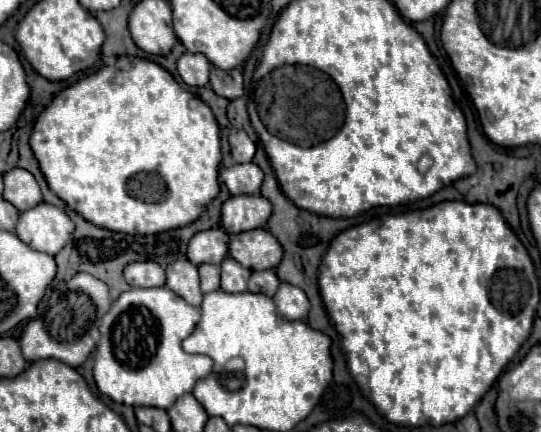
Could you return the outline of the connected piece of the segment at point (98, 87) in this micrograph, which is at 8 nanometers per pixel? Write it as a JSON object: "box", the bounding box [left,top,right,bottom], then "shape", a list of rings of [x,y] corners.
{"box":[30,56,222,234],"shape":[[[122,56],[116,60],[114,66],[104,66],[98,72],[94,72],[86,78],[80,78],[76,84],[72,84],[66,90],[62,90],[60,94],[56,94],[52,104],[38,116],[38,120],[34,124],[34,130],[30,134],[30,148],[32,148],[34,156],[38,158],[40,170],[46,176],[50,190],[54,194],[58,194],[80,216],[84,216],[92,224],[98,224],[100,228],[106,228],[112,232],[160,234],[166,230],[182,228],[182,226],[194,222],[206,210],[206,204],[212,198],[216,198],[220,192],[220,186],[218,186],[218,166],[222,160],[220,126],[218,126],[210,106],[202,98],[198,98],[192,92],[188,92],[186,88],[182,88],[166,68],[162,68],[156,62],[144,60],[144,58]]]}

